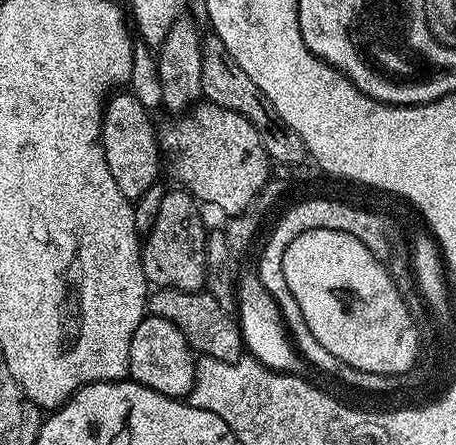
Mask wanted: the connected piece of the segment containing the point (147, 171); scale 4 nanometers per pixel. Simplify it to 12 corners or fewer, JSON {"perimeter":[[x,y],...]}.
{"perimeter":[[110,95],[101,145],[130,202],[163,168],[150,109]]}

